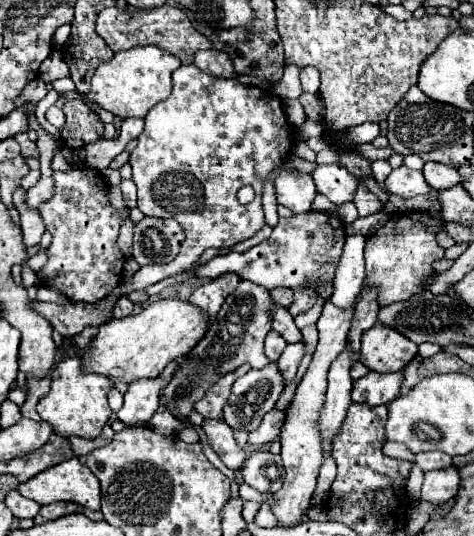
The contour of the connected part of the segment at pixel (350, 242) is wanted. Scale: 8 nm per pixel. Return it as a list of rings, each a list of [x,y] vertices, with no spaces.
[[[351,234],[345,240],[341,260],[335,270],[333,278],[333,296],[331,302],[339,308],[347,308],[355,302],[357,294],[361,292],[363,278],[365,278],[365,266],[363,266],[363,246],[365,236]]]

